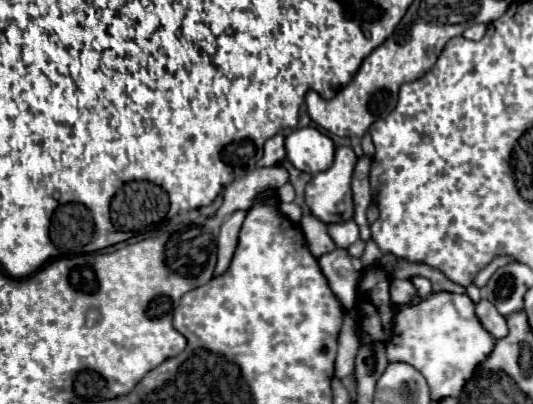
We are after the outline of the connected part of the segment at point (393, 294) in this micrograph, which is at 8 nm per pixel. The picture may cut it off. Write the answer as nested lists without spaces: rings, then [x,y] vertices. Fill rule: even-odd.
[[[391,277],[391,281],[389,281],[389,297],[391,297],[393,305],[411,303],[417,297],[417,291],[415,291],[415,287],[413,287],[413,283],[409,279]]]

